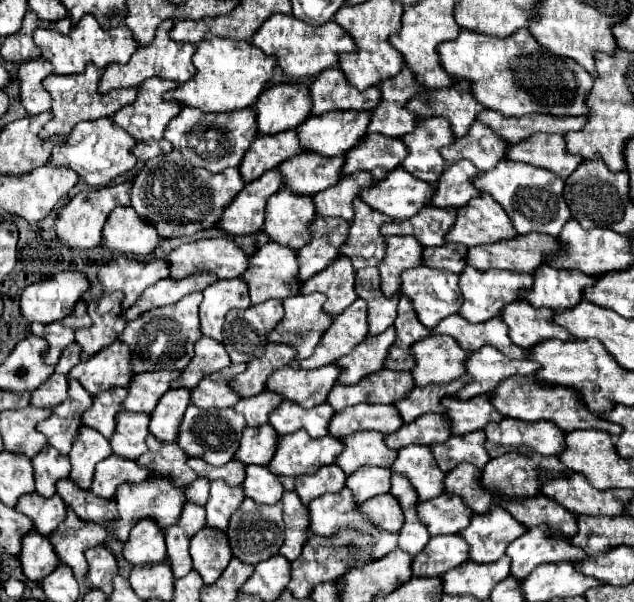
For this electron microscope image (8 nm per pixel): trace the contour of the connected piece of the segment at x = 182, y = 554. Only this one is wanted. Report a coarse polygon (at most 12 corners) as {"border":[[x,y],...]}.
{"border":[[186,503],[164,531],[176,579],[192,569],[188,543],[206,525],[204,507]]}

